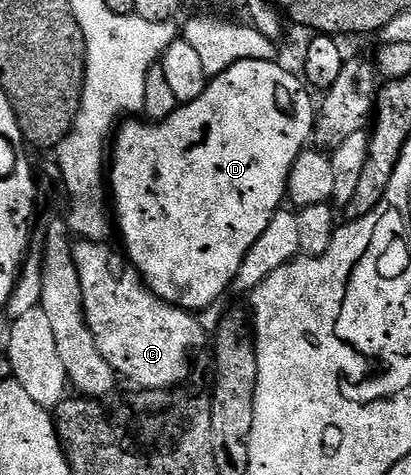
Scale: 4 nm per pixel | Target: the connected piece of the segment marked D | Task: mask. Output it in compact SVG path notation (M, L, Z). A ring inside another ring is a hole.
M242 60L211 79L202 96L198 96L198 100L177 105L176 111L166 120L161 122L128 120L115 131L114 153L110 158L110 194L114 199L118 238L120 234L121 240L124 241L123 253L136 267L136 271L144 277L144 283L159 298L172 303L173 306L180 306L189 312L201 312L200 310L206 309L207 306L214 305L224 293L229 293L248 250L265 232L271 218L285 205L290 168L294 160L298 160L300 151L309 145L314 134L314 98L312 102L313 95L309 87L297 75L296 79L290 71L283 70L280 65L279 61Z

